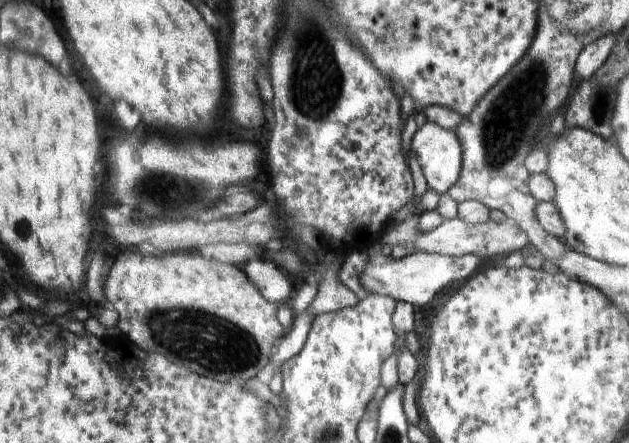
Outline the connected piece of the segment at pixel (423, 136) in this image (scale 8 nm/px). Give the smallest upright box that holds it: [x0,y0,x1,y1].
[411,121,464,194]

